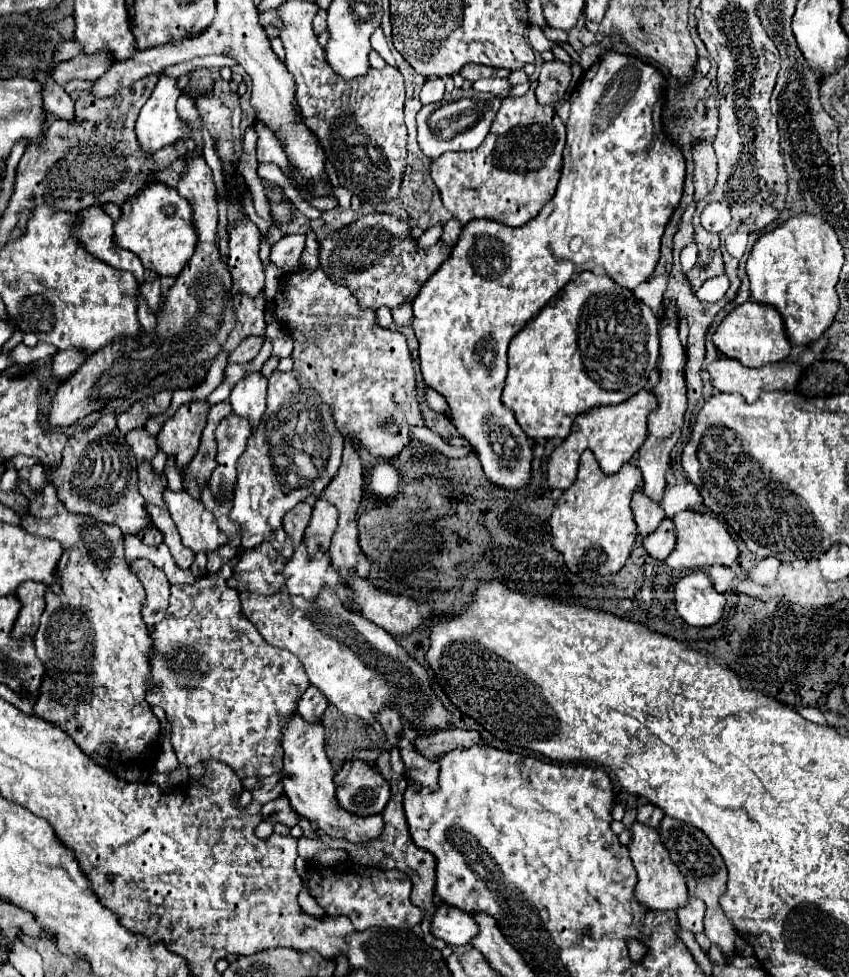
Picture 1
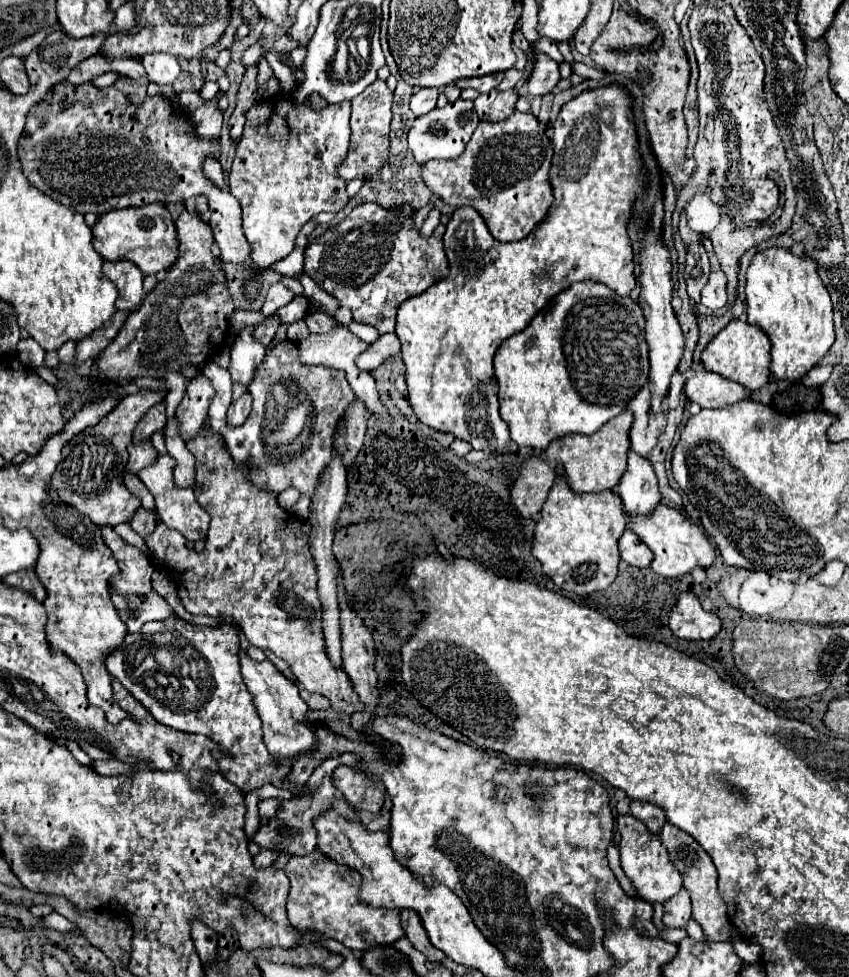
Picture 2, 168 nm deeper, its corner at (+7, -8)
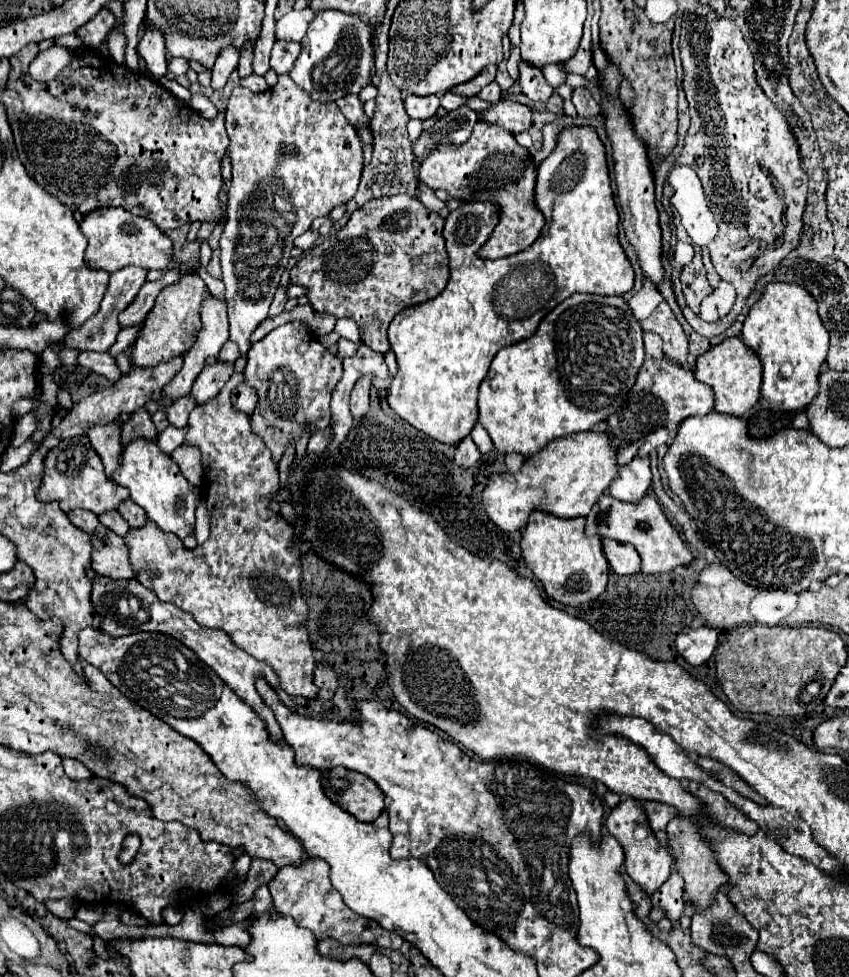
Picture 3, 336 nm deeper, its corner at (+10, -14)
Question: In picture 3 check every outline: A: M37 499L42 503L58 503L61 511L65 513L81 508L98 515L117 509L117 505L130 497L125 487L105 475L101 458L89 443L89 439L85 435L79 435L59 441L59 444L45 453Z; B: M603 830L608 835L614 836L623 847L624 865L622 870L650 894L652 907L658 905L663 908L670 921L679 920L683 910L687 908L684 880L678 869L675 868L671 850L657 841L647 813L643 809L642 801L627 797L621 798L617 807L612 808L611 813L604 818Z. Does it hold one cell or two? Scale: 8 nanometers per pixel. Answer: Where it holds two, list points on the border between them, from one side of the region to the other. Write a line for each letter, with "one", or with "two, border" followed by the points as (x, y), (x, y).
A: one
B: two, border (674, 868), (666, 880), (650, 895)

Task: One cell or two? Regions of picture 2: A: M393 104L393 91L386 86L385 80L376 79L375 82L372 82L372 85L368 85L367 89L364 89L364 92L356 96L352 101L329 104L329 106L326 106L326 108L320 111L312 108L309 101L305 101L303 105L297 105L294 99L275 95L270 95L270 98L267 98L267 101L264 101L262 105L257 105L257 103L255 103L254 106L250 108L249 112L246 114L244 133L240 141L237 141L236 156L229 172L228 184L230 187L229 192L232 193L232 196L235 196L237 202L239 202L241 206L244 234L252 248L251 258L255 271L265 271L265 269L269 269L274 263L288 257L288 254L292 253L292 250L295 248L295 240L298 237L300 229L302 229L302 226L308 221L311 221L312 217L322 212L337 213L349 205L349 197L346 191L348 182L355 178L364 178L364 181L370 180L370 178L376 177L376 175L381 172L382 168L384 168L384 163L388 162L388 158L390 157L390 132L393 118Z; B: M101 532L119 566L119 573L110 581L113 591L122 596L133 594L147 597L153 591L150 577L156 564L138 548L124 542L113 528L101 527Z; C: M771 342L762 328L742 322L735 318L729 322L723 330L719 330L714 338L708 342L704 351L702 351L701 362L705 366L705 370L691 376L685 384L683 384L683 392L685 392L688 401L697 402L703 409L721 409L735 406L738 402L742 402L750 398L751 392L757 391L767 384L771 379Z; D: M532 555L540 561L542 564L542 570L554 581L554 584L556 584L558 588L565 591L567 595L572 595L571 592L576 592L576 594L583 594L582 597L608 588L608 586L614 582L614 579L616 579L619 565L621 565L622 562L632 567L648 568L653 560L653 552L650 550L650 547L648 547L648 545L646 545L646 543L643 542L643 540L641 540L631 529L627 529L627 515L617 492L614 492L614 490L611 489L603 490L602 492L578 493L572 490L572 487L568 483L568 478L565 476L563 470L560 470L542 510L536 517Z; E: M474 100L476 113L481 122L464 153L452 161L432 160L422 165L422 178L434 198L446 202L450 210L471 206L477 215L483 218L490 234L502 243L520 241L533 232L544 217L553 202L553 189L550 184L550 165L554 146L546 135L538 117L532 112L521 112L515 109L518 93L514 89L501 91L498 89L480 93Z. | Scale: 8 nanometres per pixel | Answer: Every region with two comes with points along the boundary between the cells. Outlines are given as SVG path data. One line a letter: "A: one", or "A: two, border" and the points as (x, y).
A: two, border (351, 101), (348, 149), (346, 156), (335, 168), (335, 172), (346, 183)
B: one
C: two, border (705, 369), (715, 371), (724, 377), (741, 383), (751, 391)
D: two, border (627, 529), (617, 539), (619, 558), (622, 561)
E: two, border (514, 108), (503, 119), (497, 121), (483, 119), (481, 121)

